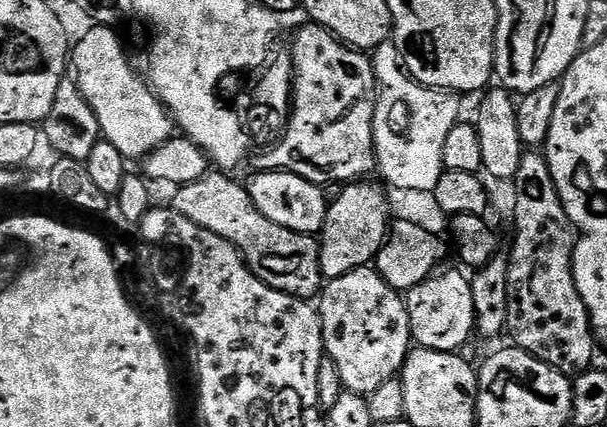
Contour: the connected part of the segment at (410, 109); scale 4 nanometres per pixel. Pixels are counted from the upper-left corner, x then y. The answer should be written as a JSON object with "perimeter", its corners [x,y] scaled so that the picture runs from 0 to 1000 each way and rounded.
{"perimeter":[[[643,96],[629,98],[616,117],[614,152],[621,204],[618,384],[623,405],[631,405],[629,424],[646,447],[672,445],[677,454],[708,457],[720,440],[720,422],[731,403],[727,356],[733,347],[733,328],[759,276],[758,232],[735,211],[692,201],[672,180],[662,152],[647,141],[647,108]]]}

